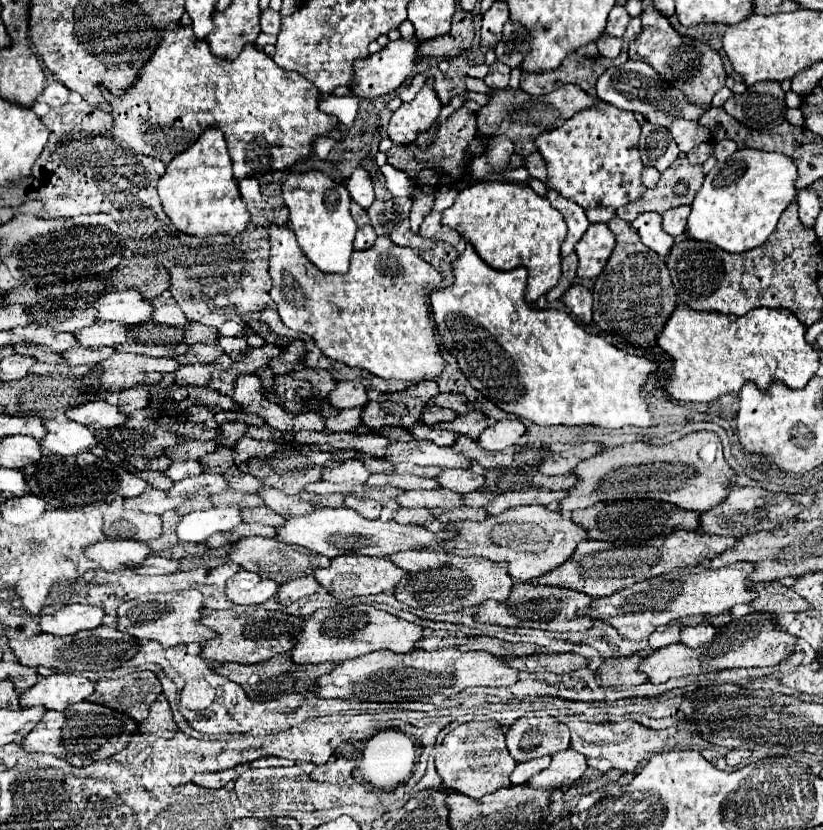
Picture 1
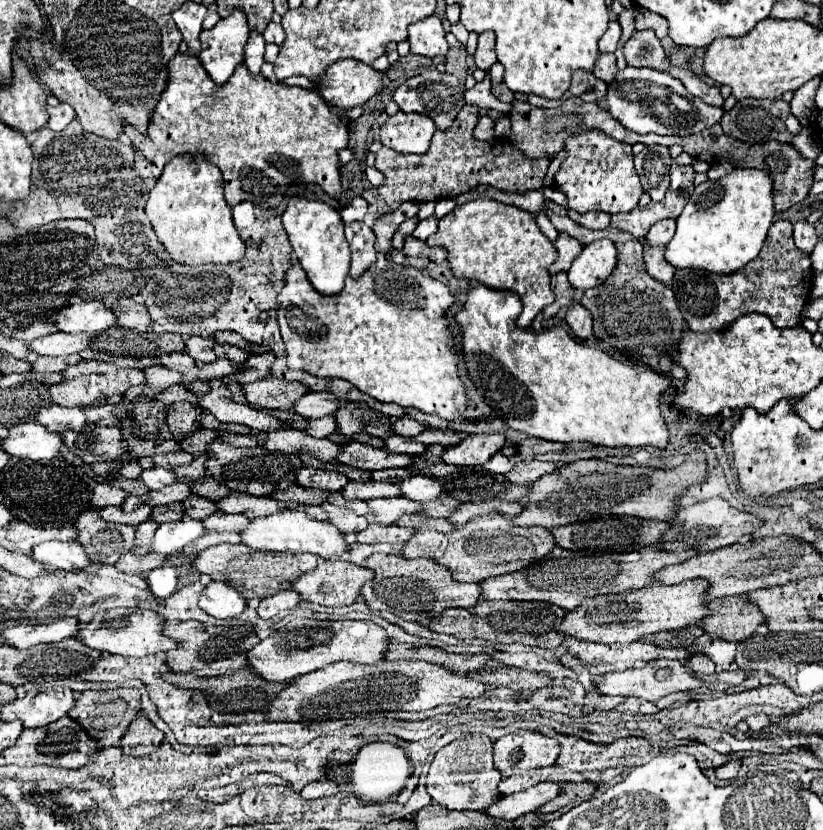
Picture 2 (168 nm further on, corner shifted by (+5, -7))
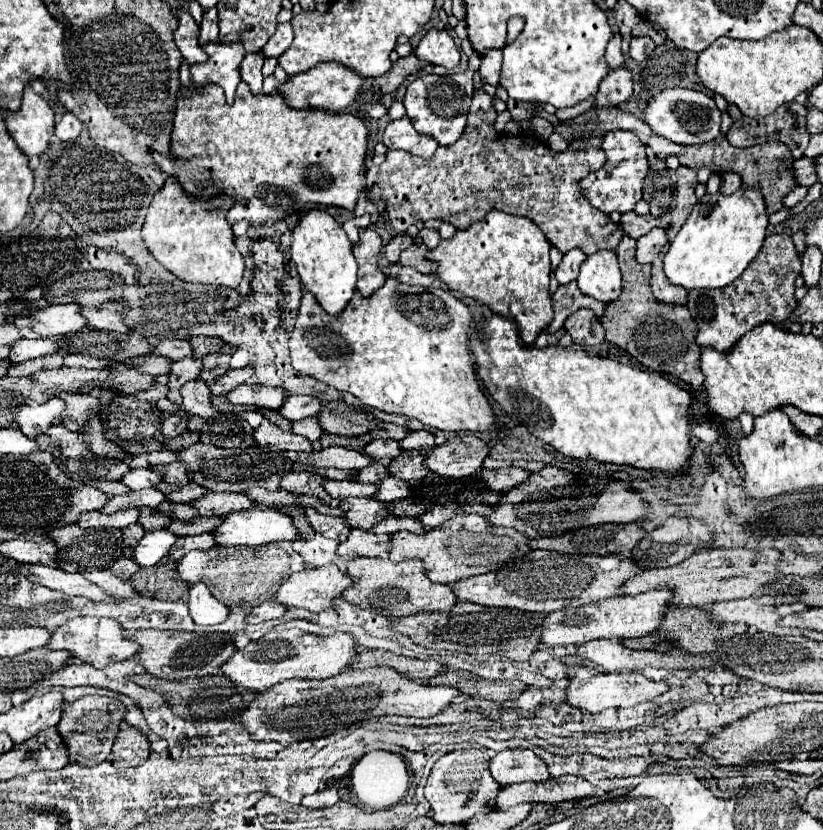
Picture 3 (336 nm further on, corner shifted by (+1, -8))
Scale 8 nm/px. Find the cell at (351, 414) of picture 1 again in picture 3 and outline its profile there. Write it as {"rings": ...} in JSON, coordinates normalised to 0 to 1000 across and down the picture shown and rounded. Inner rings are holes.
{"rings":[[[374,502],[374,505],[367,505],[367,507],[355,510],[355,519],[362,522],[362,524],[369,524],[379,534],[384,534],[391,527],[391,522],[394,522],[394,517],[389,514],[386,502]]]}

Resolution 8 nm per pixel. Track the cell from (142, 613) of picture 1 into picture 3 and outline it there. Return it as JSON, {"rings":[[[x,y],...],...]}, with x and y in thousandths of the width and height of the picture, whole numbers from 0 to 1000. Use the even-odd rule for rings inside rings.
{"rings":[[[92,743],[87,748],[83,748],[80,753],[75,753],[73,758],[68,758],[63,763],[63,770],[58,772],[61,782],[80,782],[85,784],[90,792],[112,799],[119,806],[126,806],[129,801],[151,796],[156,792],[168,789],[168,775],[158,772],[158,767],[153,765],[151,755],[141,748],[141,746],[131,746],[131,743]]]}

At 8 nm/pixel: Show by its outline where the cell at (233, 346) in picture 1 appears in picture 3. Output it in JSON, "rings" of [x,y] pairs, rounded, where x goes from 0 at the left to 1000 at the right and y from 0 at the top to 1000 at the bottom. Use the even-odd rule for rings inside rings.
{"rings":[[[199,408],[185,420],[185,425],[199,428],[209,435],[216,435],[216,433],[224,433],[224,430],[233,430],[233,416],[231,416],[228,408]]]}

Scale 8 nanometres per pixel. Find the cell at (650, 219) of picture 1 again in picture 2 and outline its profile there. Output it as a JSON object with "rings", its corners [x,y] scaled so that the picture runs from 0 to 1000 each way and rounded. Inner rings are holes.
{"rings":[[[783,292],[783,316],[785,316],[785,328],[795,337],[800,337],[807,345],[817,345],[819,323],[814,323],[814,318],[807,316],[807,296],[787,299],[787,294]]]}

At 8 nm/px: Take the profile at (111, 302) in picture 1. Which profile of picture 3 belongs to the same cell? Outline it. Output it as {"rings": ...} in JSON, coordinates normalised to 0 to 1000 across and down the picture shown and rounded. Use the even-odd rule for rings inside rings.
{"rings":[[[95,365],[58,367],[39,380],[39,396],[51,406],[75,406],[102,394],[107,394],[107,387]]]}

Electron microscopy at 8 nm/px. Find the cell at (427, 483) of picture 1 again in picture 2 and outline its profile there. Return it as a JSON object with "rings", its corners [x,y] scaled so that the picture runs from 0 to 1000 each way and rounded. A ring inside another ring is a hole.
{"rings":[[[423,581],[416,588],[416,595],[420,602],[450,602],[450,600],[479,600],[486,598],[486,586],[474,581]]]}

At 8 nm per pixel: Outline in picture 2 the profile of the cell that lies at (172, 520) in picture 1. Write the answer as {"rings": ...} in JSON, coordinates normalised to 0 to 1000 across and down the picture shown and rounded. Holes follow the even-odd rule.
{"rings":[[[177,627],[177,629],[168,631],[163,655],[182,655],[182,651],[187,646],[187,636],[192,636],[192,631],[187,627]]]}

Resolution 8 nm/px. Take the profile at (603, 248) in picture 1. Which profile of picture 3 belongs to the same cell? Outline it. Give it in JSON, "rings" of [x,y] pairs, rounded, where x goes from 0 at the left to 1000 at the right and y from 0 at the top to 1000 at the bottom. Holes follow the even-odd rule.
{"rings":[[[727,302],[705,319],[702,346],[710,355],[731,365],[753,355],[753,319],[748,302]]]}

